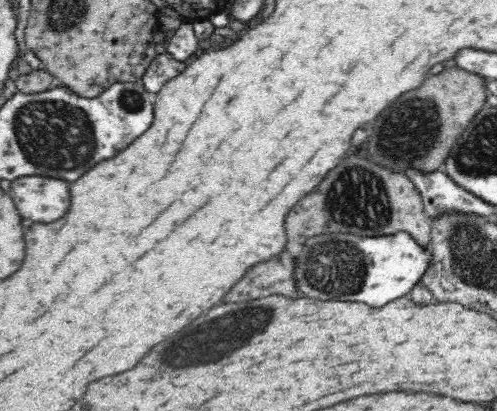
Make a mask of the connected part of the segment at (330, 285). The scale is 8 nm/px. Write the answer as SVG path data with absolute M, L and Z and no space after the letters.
M406 232L363 237L350 233L324 233L303 242L303 248L295 258L293 278L302 296L366 302L372 308L380 308L411 292L421 282L431 258L430 248L420 246Z

